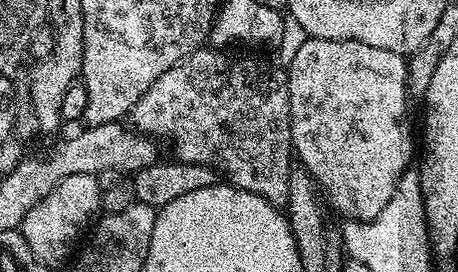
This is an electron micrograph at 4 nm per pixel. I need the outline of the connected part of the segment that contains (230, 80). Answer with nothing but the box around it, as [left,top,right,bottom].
[130,47,294,203]

